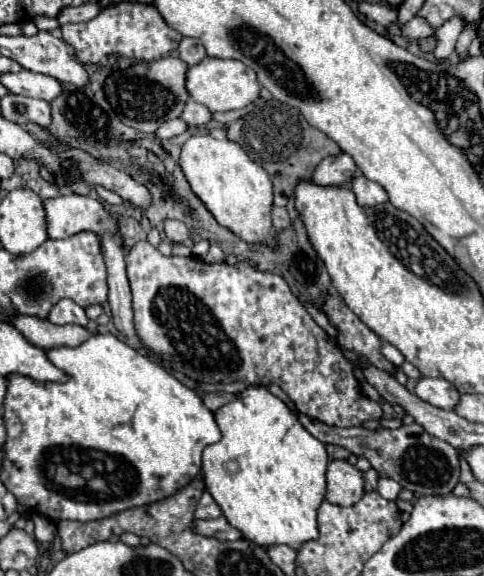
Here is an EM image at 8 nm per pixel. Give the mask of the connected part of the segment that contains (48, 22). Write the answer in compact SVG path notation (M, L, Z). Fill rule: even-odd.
M38 16L33 19L33 22L40 31L49 31L60 27L56 18Z

